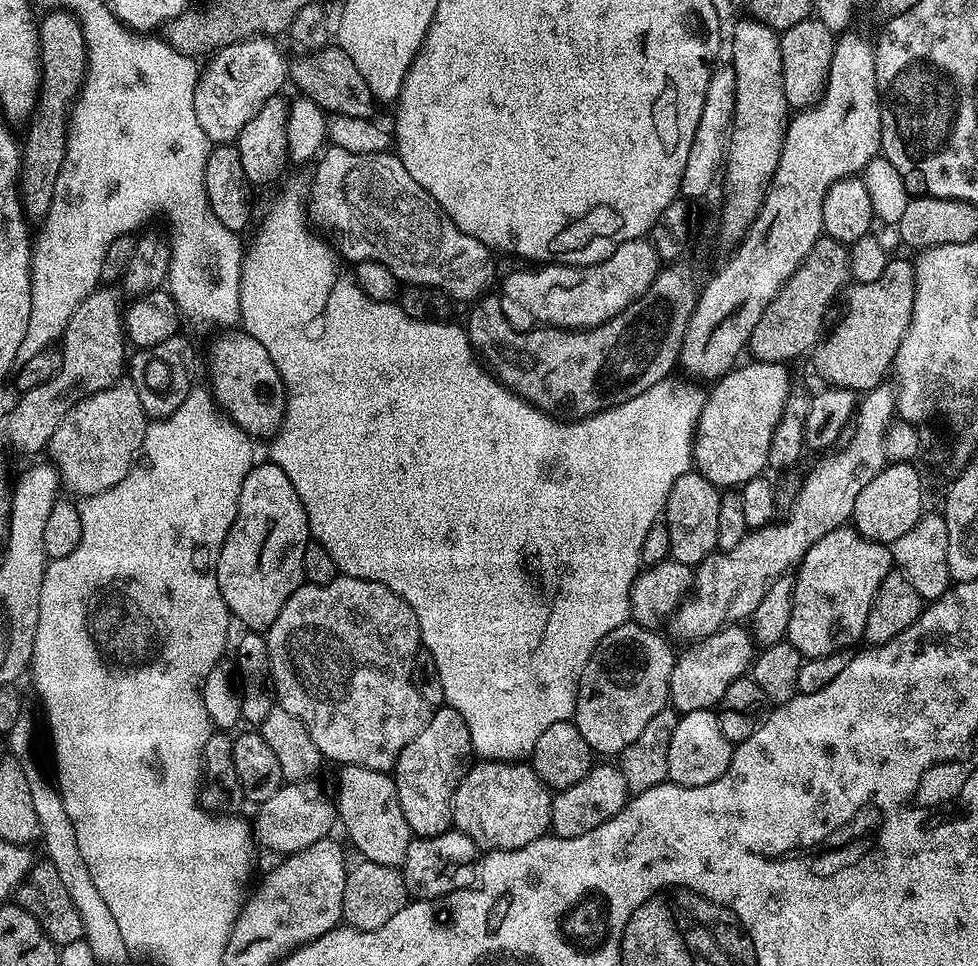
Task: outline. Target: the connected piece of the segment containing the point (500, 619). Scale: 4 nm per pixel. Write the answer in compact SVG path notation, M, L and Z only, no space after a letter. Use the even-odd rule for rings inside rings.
M296 196L282 197L269 210L268 217L261 222L260 229L257 230L256 237L252 240L252 245L250 243L247 245L240 271L239 323L242 325L243 331L250 333L254 338L258 338L258 342L262 342L262 346L266 346L266 354L270 354L270 362L274 362L274 366L278 366L278 374L284 383L286 396L284 420L271 437L272 456L270 456L270 460L271 463L277 464L284 471L286 478L290 478L294 490L298 490L298 498L306 510L311 539L315 543L321 544L326 550L326 554L330 554L330 558L334 558L337 573L362 578L370 582L378 582L382 586L394 590L394 594L398 594L412 607L418 618L420 643L434 658L434 662L438 666L438 678L442 678L444 704L458 710L458 714L462 714L462 718L466 718L466 726L470 726L472 751L480 760L520 762L531 757L534 746L538 742L538 738L542 738L544 731L550 730L550 726L554 726L554 722L572 720L575 717L580 675L586 662L590 662L594 650L602 642L602 638L606 638L606 634L610 634L610 630L618 630L618 626L629 623L630 590L636 580L636 575L642 570L640 563L642 541L646 539L646 530L650 530L650 526L654 526L661 519L666 502L670 498L670 486L674 486L674 482L693 467L692 442L696 434L696 423L699 422L700 412L704 408L705 393L703 391L700 393L696 388L680 384L672 385L671 379L661 380L660 383L650 386L650 390L638 394L638 398L630 398L596 416L585 416L584 419L575 422L561 422L549 413L541 412L539 408L527 404L521 396L516 396L507 386L500 383L478 359L472 343L468 341L468 333L461 325L459 328L458 325L452 323L441 326L435 320L415 320L400 309L399 303L378 302L366 295L358 286L353 269L345 263L339 251L333 245L331 248L318 233L312 232L311 226L308 225L308 216L304 213L304 204Z

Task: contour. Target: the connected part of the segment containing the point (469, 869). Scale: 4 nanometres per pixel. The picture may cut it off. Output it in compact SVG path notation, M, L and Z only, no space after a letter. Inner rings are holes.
M449 830L437 836L413 838L402 865L409 897L436 900L463 888L473 887L478 880L478 849L466 834Z

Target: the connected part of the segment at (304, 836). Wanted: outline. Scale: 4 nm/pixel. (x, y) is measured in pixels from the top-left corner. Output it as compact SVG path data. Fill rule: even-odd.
M309 778L286 782L278 790L278 794L273 794L271 798L266 798L266 802L258 805L255 809L254 836L261 849L269 848L272 852L280 852L279 854L291 854L314 846L319 840L325 839L331 833L328 831L331 830L332 823L337 823L338 820L336 802L330 794L328 797L327 790L318 781L319 779Z

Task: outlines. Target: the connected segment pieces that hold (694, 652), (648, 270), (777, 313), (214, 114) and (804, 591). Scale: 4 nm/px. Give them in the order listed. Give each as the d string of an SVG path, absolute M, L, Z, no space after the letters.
M729 626L710 634L704 640L689 643L684 653L676 656L676 665L670 674L668 699L677 713L715 709L730 682L740 679L751 669L754 659L754 640L744 626Z
M651 239L622 242L598 264L544 264L533 272L512 272L504 280L503 295L528 307L533 321L553 328L596 328L630 306L661 271L660 253Z
M821 235L798 270L785 280L770 306L764 308L762 318L758 318L758 326L754 326L748 339L747 351L752 352L751 359L761 364L784 364L798 359L803 352L811 353L825 331L824 315L832 299L845 291L849 280L848 248L834 238Z
M272 38L243 40L234 46L226 46L225 48L221 48L218 52L211 53L210 59L207 61L209 64L206 65L205 68L203 65L202 71L196 78L196 89L194 90L194 114L198 114L198 126L202 126L202 130L206 130L209 141L211 141L213 145L230 144L236 141L242 134L242 126L246 126L246 122L250 122L250 118L254 118L254 114L258 114L258 110L262 110L262 106L266 106L266 102L270 102L270 98L281 95L282 89L280 89L280 87L283 86L284 80L286 84L286 77L289 75L290 68L286 63L286 60L284 64L284 56L276 49L276 43L277 41Z
M851 526L835 528L818 538L794 572L788 643L805 658L843 652L851 644L861 643L878 586L893 571L891 547L866 538Z

